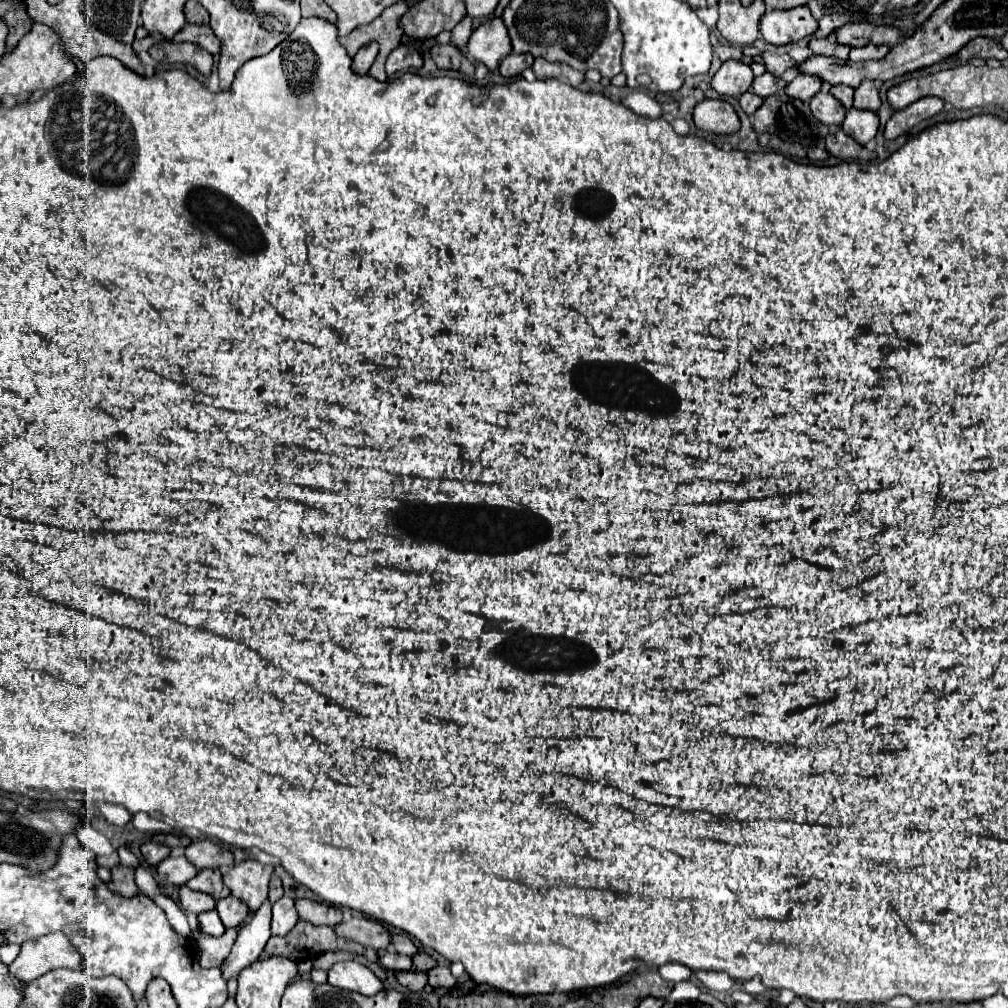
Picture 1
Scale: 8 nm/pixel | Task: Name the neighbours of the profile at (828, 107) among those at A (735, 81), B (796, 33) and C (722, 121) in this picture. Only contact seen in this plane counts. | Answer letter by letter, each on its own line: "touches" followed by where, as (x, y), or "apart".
A: apart
B: apart
C: apart

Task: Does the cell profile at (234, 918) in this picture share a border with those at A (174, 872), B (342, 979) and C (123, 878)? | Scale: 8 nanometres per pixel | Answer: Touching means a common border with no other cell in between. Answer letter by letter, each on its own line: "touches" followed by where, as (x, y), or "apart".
A: apart
B: apart
C: apart

